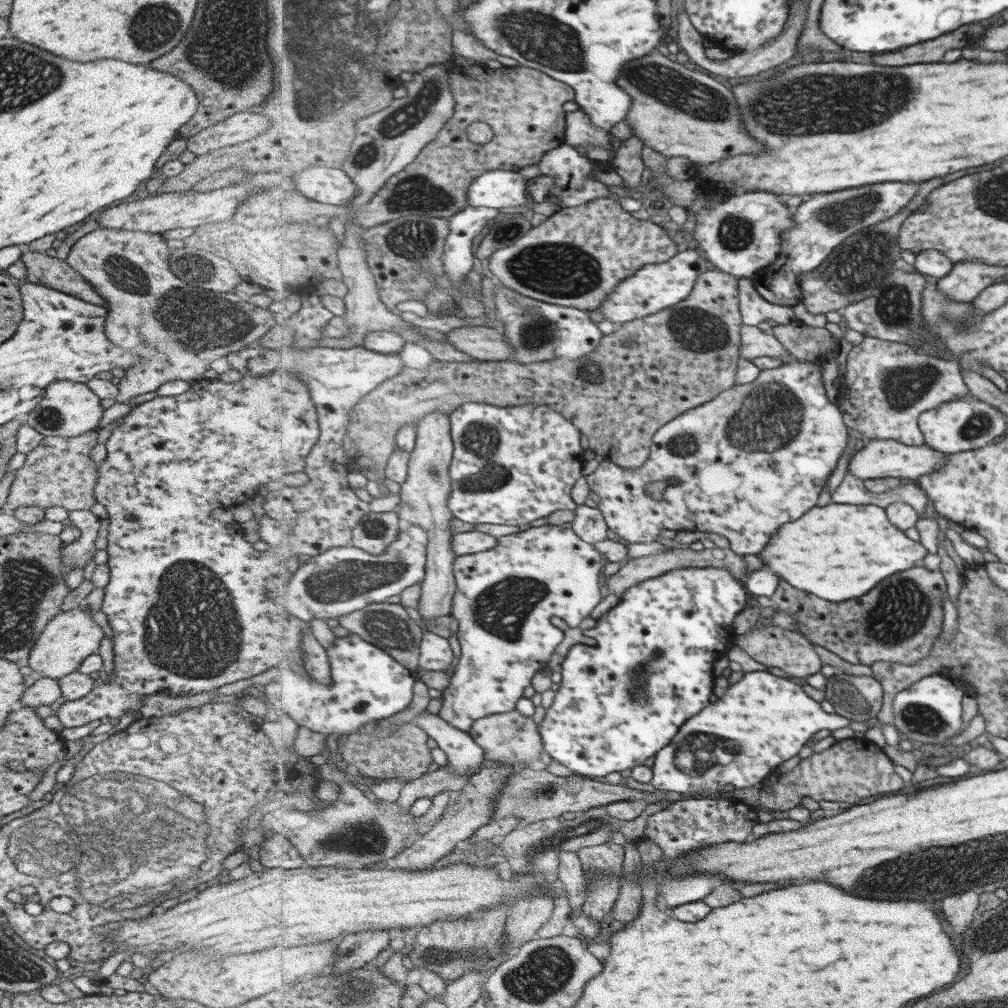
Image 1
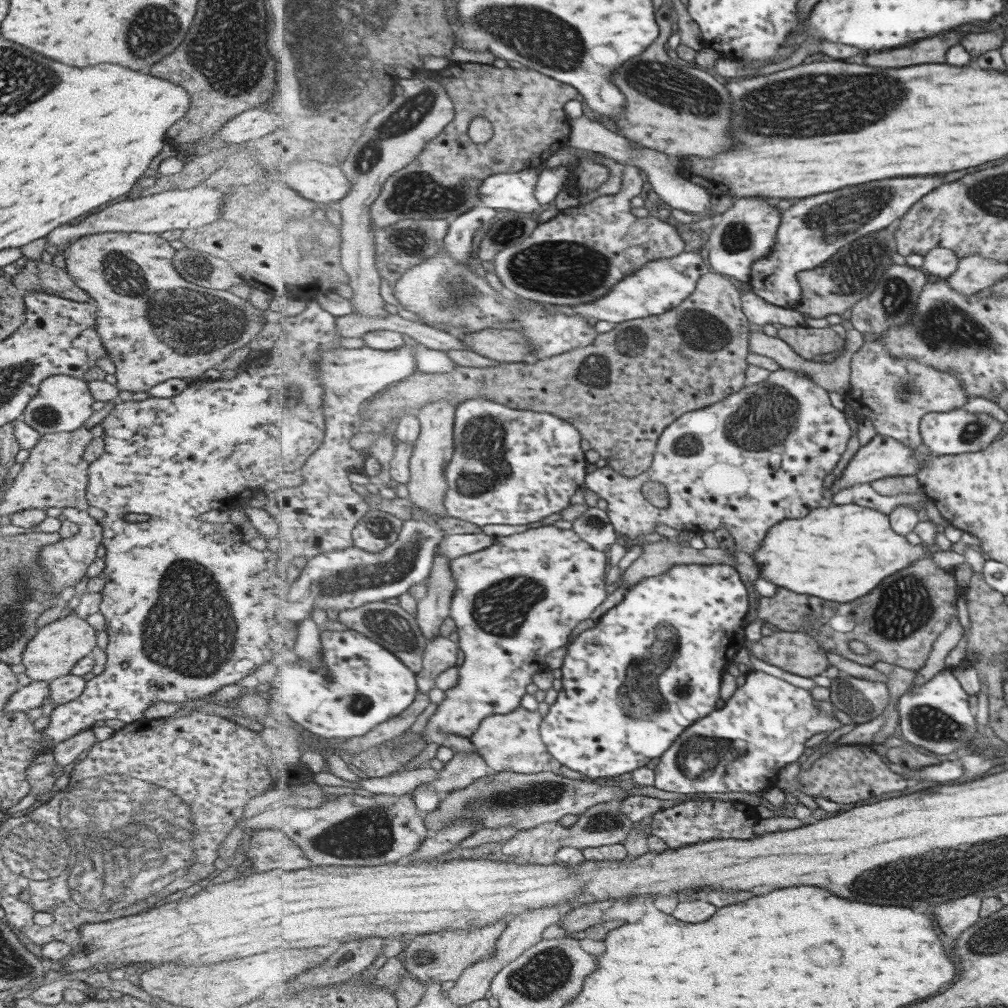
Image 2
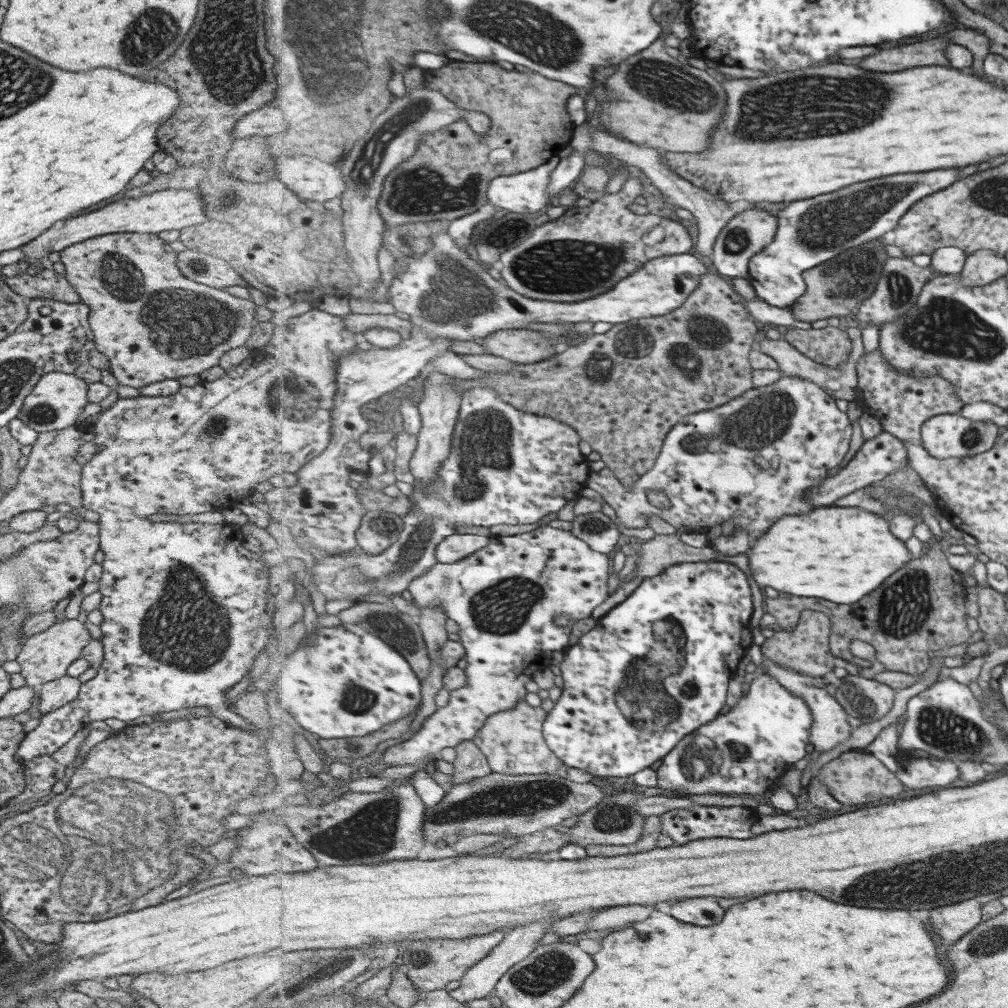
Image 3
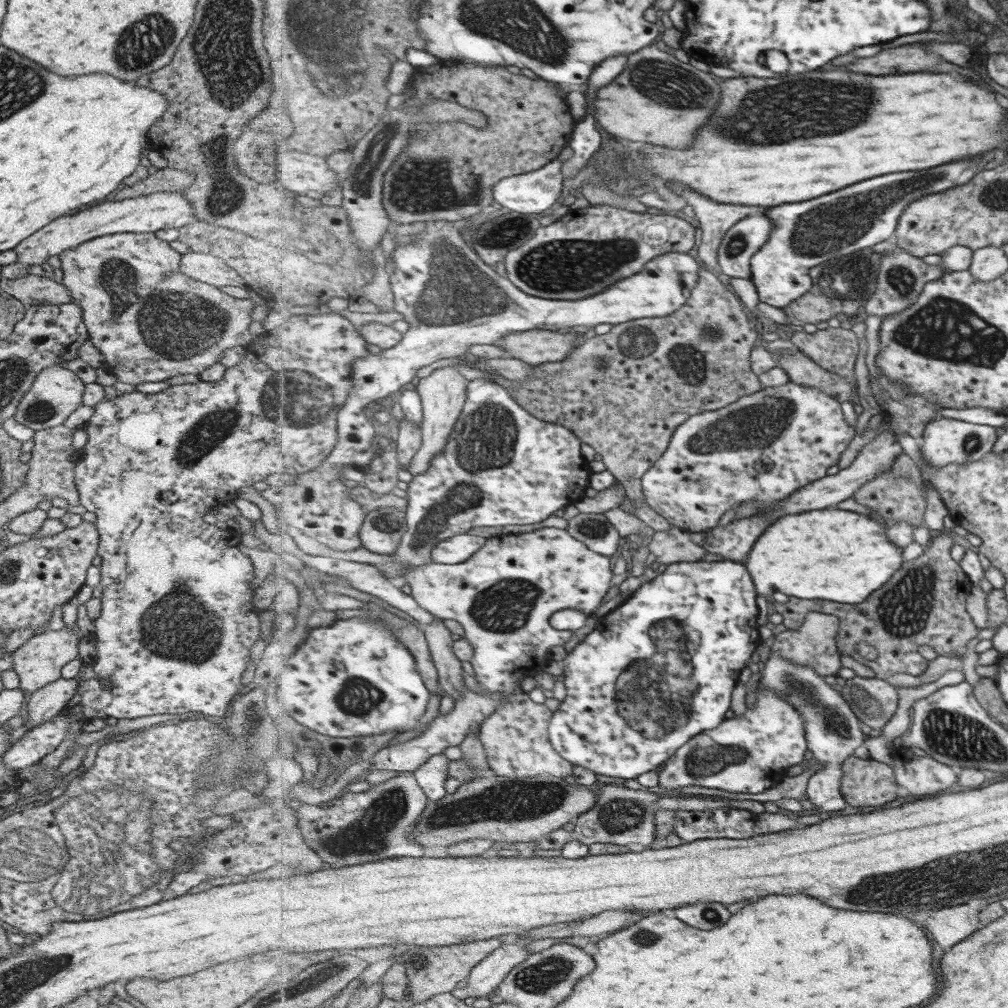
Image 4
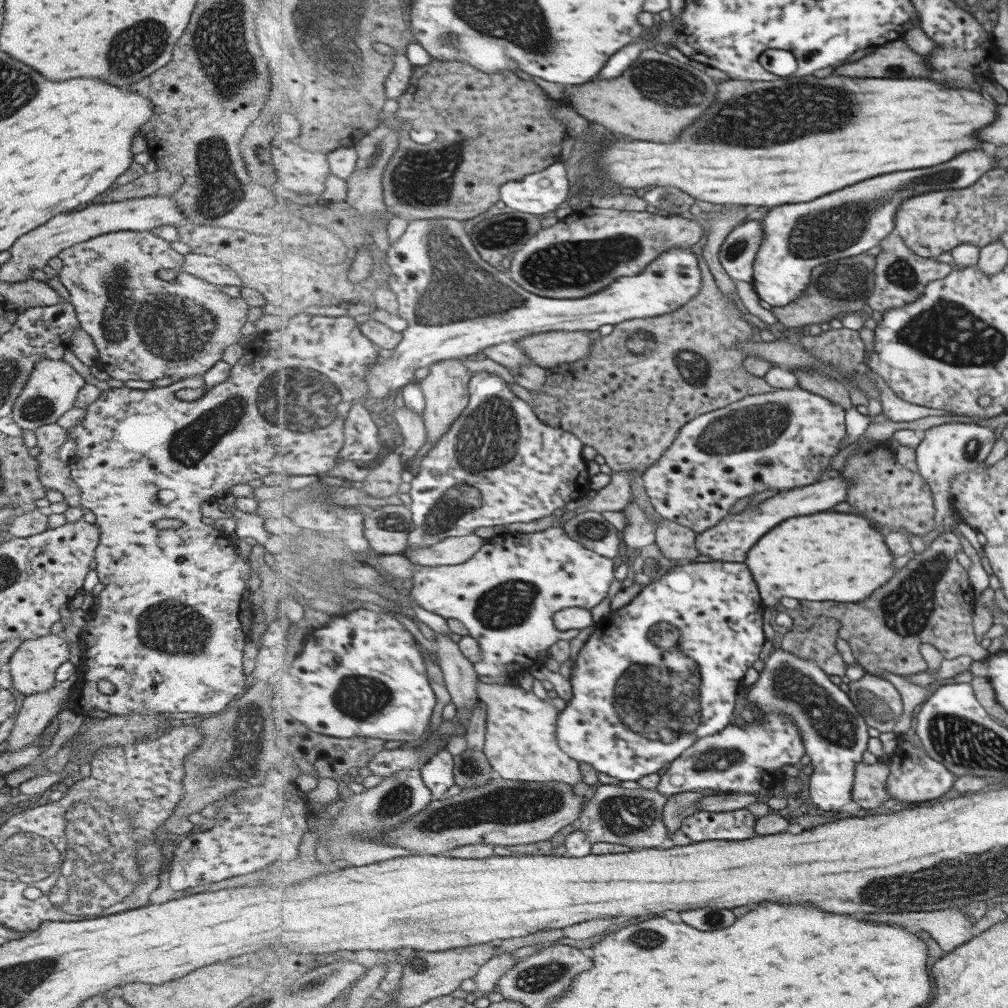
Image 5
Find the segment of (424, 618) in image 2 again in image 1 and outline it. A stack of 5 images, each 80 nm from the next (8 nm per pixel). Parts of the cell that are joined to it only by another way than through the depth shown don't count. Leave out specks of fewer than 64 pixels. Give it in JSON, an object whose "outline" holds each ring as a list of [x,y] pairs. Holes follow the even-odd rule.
{"outline":[[[436,411],[424,417],[419,425],[419,435],[416,448],[411,452],[411,463],[408,480],[402,485],[402,502],[396,509],[404,525],[422,527],[431,540],[427,564],[427,577],[423,582],[423,597],[419,612],[423,624],[428,628],[434,618],[453,614],[453,603],[459,591],[455,561],[459,557],[453,548],[452,520],[456,518],[449,505],[452,496],[452,476],[450,464],[454,460],[454,438],[452,438],[452,420],[450,414]]]}

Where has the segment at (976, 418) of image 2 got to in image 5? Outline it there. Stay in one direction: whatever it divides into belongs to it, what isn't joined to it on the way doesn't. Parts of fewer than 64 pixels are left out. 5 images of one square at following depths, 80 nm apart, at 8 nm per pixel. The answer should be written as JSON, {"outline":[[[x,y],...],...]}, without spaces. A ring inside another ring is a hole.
{"outline":[[[949,422],[948,424],[937,425],[926,431],[926,437],[922,441],[922,444],[919,446],[918,453],[918,462],[919,462],[919,472],[924,475],[924,478],[934,488],[934,498],[936,498],[937,509],[939,513],[937,514],[937,526],[943,524],[944,517],[947,515],[953,515],[950,500],[950,491],[951,482],[955,476],[959,474],[965,474],[970,470],[974,470],[984,463],[986,456],[990,454],[992,446],[996,442],[996,434],[992,432],[990,427],[978,426],[977,424],[964,424],[963,422]]]}

